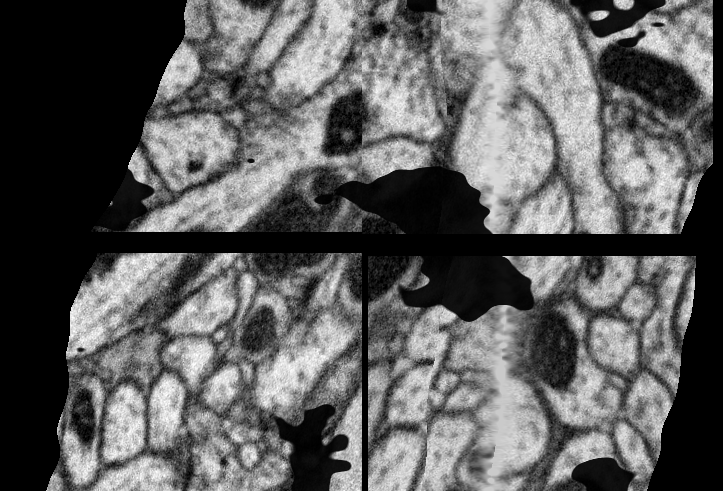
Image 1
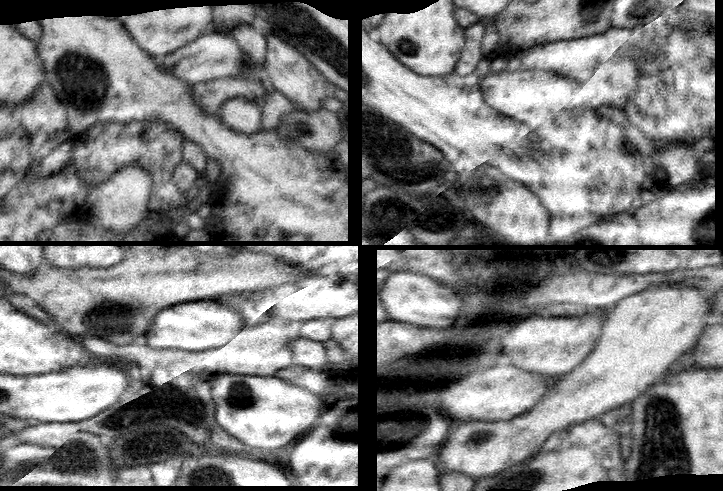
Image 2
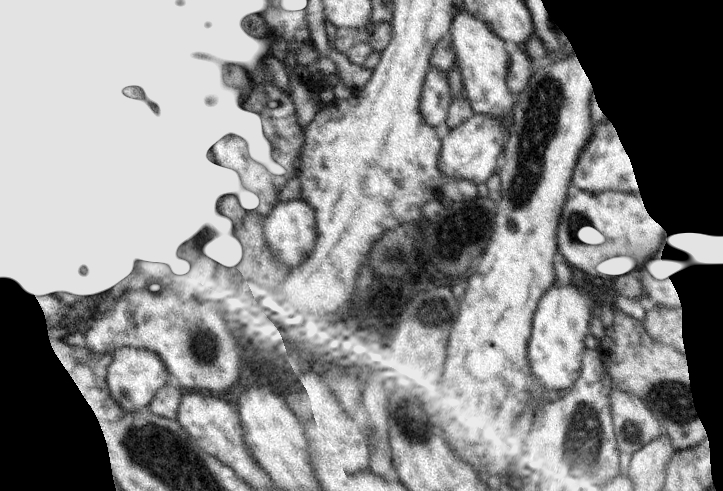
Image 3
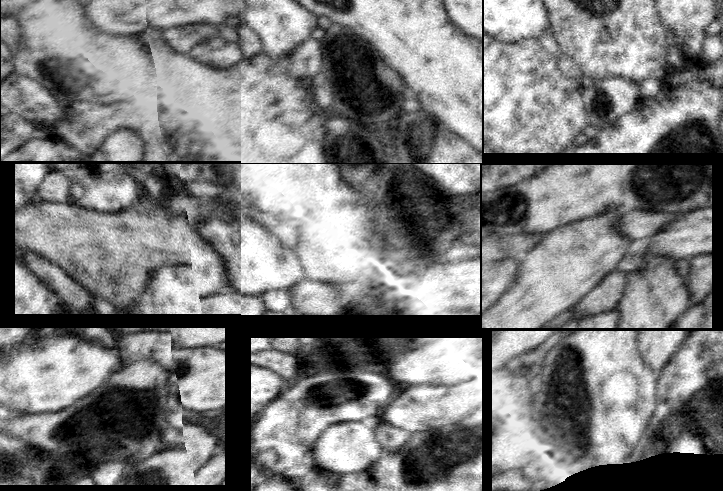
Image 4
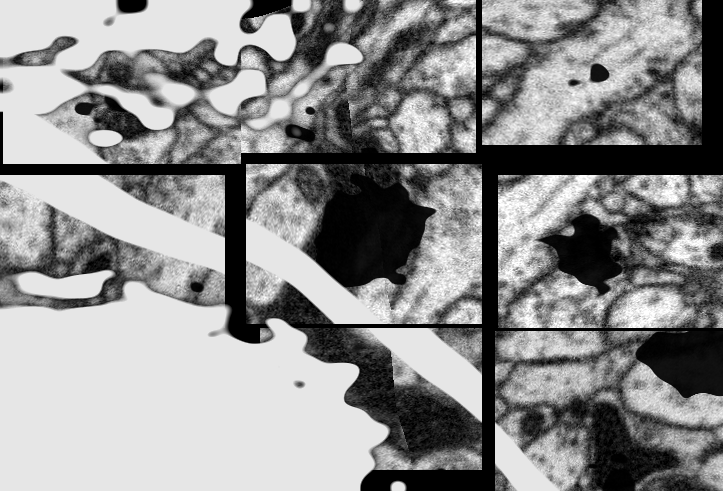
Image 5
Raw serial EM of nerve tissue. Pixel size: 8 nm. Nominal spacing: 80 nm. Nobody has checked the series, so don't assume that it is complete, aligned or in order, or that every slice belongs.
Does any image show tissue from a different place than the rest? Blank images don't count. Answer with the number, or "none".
none

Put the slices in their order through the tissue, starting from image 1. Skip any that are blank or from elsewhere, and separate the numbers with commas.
1, 2, 4, 3, 5

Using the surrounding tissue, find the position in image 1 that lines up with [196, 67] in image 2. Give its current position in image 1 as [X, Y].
[169, 410]

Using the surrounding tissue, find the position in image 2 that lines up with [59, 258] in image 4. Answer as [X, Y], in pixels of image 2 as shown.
[53, 308]

